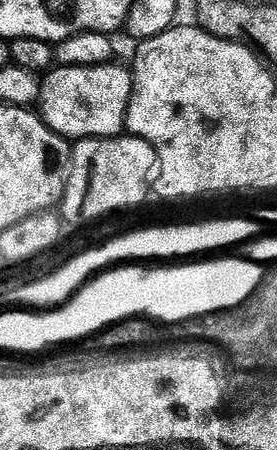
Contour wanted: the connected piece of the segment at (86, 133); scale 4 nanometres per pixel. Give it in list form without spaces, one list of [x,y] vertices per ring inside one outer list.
[[[116,62],[102,63],[99,67],[62,67],[54,66],[54,71],[49,76],[44,76],[41,97],[39,100],[39,114],[45,124],[56,135],[64,139],[112,139],[120,136],[125,131],[125,118],[133,92],[133,77],[128,66],[117,67]]]

